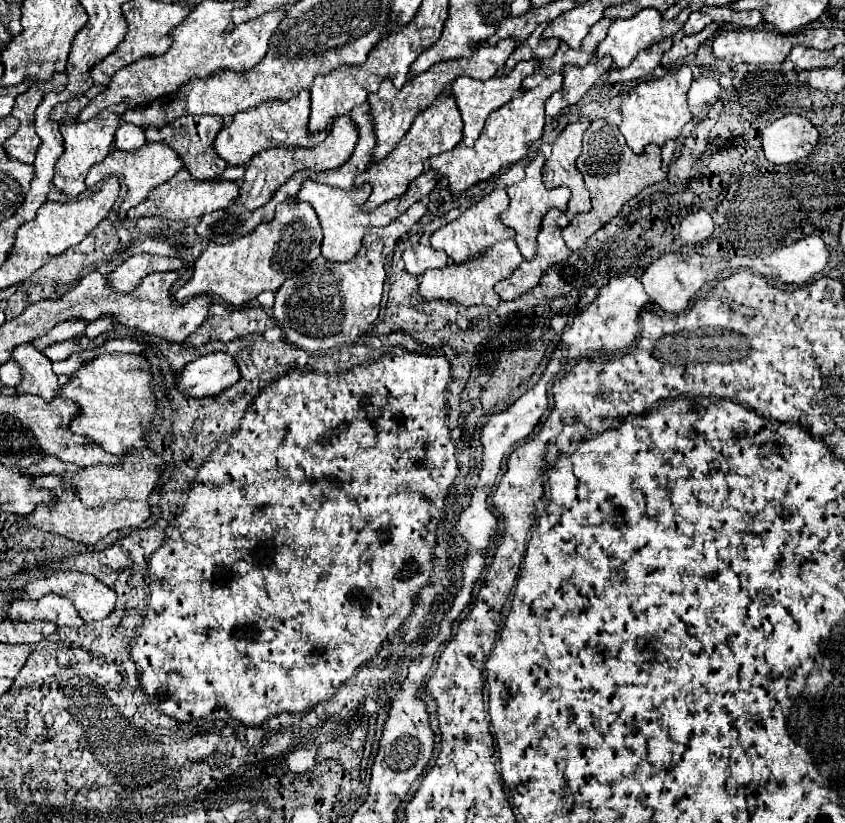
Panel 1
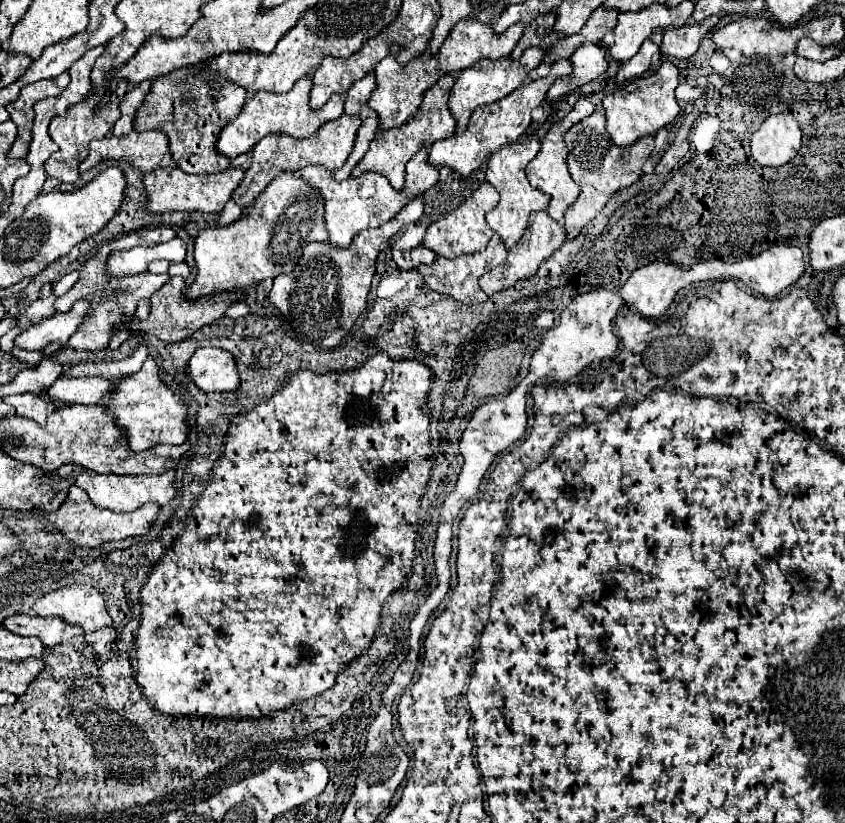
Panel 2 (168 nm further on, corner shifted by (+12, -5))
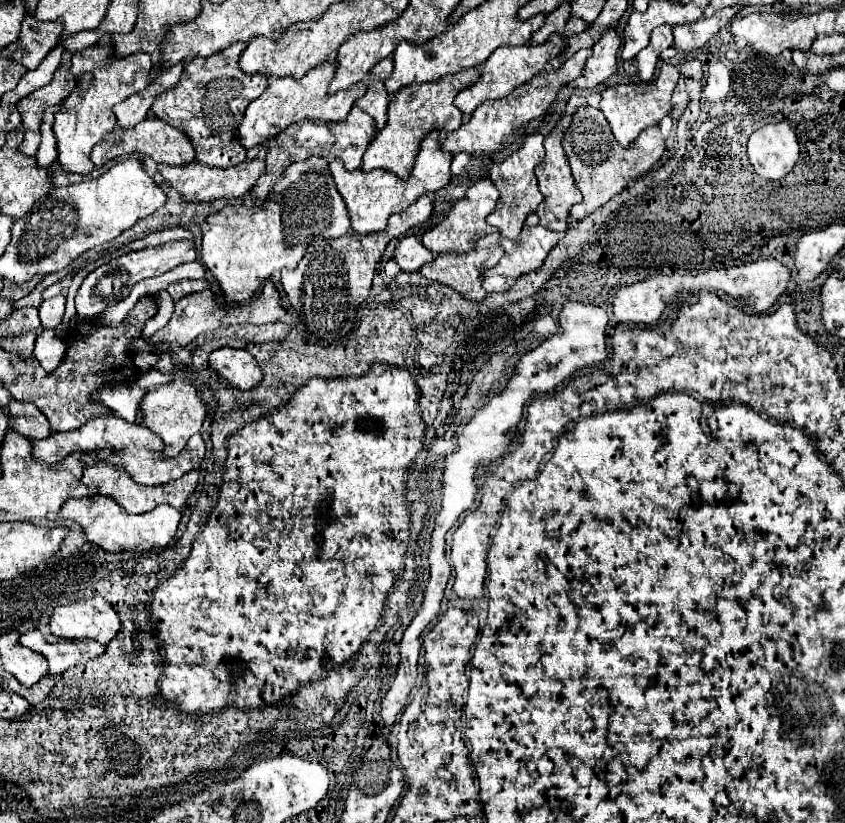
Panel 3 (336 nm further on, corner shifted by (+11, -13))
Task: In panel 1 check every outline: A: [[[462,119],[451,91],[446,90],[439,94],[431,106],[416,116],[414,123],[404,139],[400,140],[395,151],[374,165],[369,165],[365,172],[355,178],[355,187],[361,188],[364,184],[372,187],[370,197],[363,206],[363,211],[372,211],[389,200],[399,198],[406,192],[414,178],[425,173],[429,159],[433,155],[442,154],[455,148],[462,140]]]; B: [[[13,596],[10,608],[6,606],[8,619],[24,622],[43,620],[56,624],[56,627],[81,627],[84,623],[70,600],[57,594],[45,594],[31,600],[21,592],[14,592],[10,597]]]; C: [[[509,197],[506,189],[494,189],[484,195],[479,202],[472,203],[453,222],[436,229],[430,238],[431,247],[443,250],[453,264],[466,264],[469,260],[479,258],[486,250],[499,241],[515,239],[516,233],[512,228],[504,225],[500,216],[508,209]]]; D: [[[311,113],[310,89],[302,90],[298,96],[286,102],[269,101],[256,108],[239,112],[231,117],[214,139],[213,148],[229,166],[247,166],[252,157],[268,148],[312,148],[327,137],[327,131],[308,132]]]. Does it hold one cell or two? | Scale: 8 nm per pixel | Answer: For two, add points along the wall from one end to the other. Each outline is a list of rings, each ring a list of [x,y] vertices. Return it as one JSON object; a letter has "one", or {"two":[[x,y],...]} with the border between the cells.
{"A":"one","B":"one","C":"one","D":"one"}

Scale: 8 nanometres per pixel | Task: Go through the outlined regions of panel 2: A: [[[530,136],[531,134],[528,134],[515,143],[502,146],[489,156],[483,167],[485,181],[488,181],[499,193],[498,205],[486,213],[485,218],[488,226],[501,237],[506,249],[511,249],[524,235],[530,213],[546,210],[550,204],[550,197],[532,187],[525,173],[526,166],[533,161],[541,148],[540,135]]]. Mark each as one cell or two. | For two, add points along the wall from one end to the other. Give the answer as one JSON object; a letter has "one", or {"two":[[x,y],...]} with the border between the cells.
{"A":"one"}

